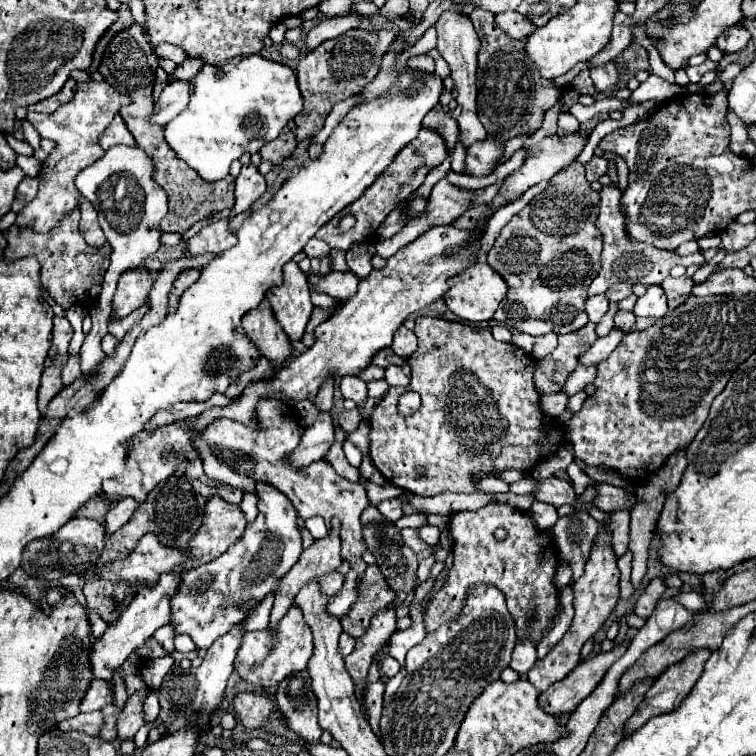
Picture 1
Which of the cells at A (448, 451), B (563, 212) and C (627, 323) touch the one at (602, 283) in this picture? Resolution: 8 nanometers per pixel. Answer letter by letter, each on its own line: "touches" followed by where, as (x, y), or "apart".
A: apart
B: touches (602, 242)
C: apart

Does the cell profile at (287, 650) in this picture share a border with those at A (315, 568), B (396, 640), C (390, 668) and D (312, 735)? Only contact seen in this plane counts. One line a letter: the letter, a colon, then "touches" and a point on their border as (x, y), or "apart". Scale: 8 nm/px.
A: touches (282, 617)
B: apart
C: apart
D: touches (291, 674)

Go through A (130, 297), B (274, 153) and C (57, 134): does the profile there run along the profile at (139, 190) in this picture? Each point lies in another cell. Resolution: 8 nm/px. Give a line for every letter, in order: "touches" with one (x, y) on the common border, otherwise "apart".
A: touches (116, 287)
B: apart
C: touches (83, 169)

